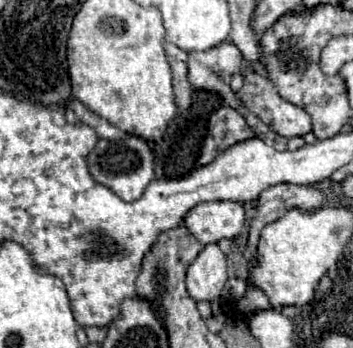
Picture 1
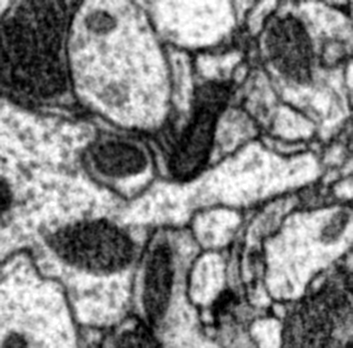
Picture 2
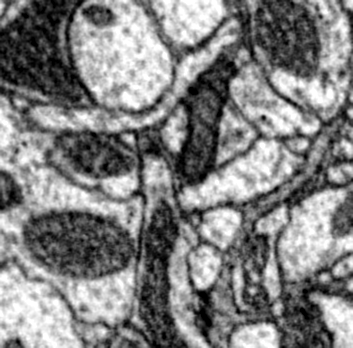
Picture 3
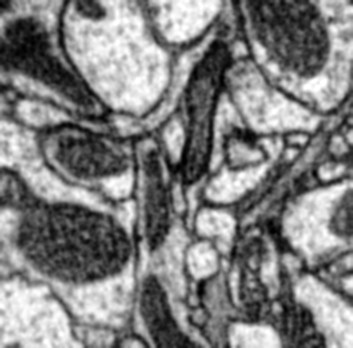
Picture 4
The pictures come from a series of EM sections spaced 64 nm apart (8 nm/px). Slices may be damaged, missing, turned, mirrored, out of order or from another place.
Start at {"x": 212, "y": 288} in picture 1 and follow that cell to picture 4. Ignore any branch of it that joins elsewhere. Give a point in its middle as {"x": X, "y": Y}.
{"x": 202, "y": 258}

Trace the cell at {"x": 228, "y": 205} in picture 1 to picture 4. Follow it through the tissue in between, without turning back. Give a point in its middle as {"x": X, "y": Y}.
{"x": 218, "y": 225}

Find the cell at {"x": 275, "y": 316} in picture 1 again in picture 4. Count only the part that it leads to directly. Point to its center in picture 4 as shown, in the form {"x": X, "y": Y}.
{"x": 258, "y": 344}

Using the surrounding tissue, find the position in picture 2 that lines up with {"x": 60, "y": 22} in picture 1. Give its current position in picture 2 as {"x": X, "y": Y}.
{"x": 59, "y": 26}

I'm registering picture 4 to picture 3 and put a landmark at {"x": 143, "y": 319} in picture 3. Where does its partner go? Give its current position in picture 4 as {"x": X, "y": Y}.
{"x": 144, "y": 320}

